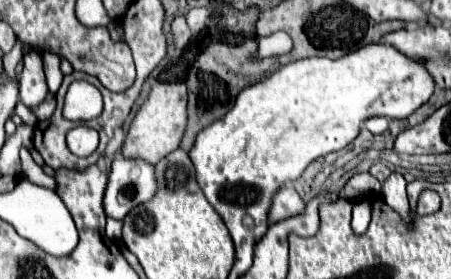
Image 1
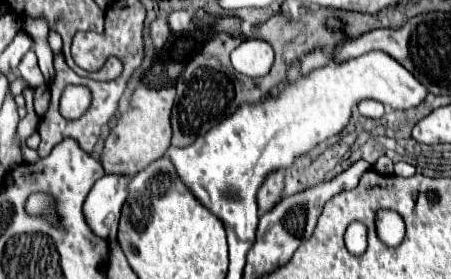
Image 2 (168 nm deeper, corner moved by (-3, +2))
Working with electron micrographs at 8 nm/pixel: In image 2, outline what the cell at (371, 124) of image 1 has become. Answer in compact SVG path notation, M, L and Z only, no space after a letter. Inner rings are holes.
M363 99L363 101L359 101L357 109L359 109L361 115L371 117L371 119L379 119L383 115L383 103L379 103L375 99Z

